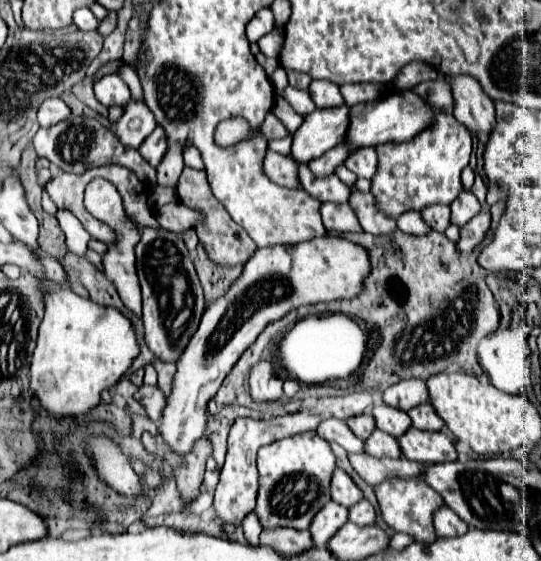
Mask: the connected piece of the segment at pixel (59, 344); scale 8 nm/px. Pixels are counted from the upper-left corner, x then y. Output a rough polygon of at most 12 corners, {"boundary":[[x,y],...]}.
{"boundary":[[52,281],[30,387],[86,413],[138,357],[114,307]]}

